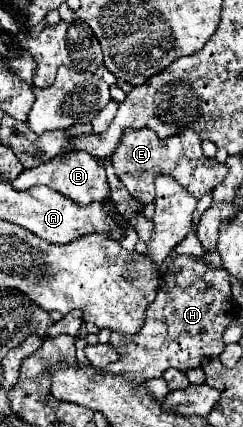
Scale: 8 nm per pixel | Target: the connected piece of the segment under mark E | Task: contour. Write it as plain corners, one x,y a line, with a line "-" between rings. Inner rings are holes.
131,129
129,133
125,133
125,137
121,137
121,145
113,153
111,163
115,167
115,175
127,187
129,195
141,201
143,205
153,201
155,197
153,181
161,173
173,175
197,199
201,199
203,193
219,185
227,173
225,165
217,163
215,159
207,159
203,155
201,139
197,137
197,133
193,133
193,129
187,129
185,137
173,135
167,139
159,139
151,129

